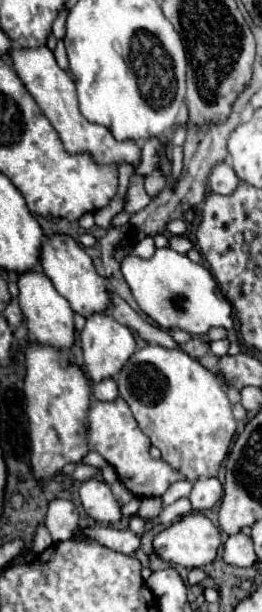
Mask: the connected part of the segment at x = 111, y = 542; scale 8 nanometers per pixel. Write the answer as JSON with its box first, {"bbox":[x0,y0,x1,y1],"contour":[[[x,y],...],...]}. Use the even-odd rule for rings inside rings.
{"bbox":[84,525,140,555],"contour":[[[96,525],[96,527],[90,527],[84,531],[88,537],[92,537],[94,541],[118,551],[118,553],[126,553],[126,555],[132,555],[138,547],[140,547],[140,537],[126,529],[126,531],[120,531],[116,527],[108,527],[108,525]]]}

